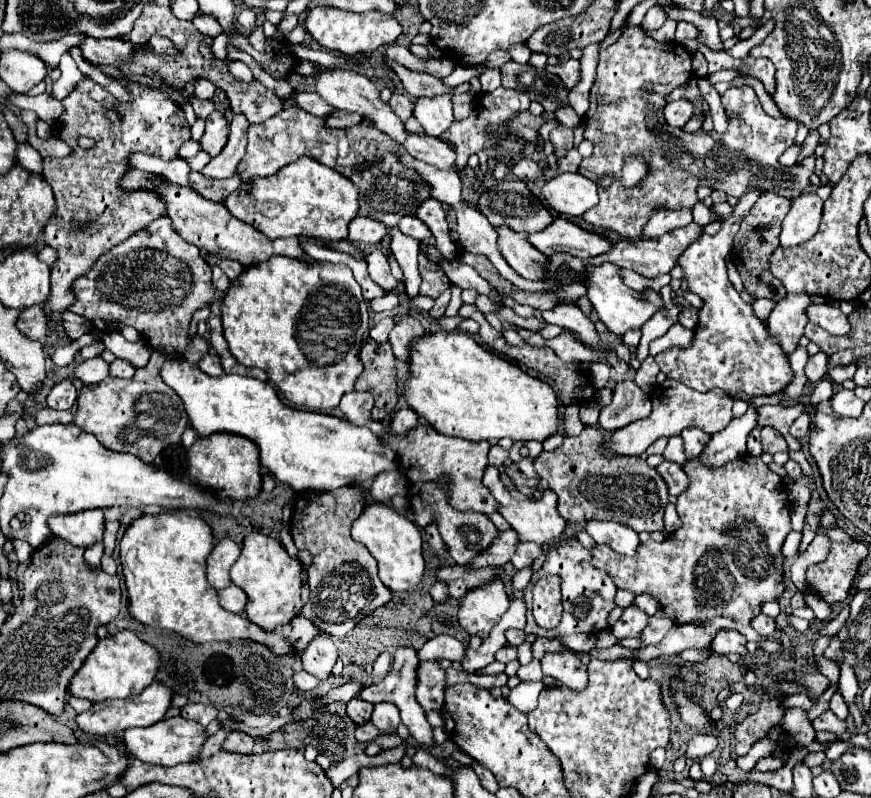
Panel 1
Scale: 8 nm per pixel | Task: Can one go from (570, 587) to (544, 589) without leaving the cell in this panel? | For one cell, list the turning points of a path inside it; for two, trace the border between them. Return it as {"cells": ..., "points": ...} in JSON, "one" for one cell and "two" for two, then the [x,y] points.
{"cells":"two","points":[[553,628],[560,624],[562,616],[562,597],[560,595],[562,580],[557,575],[548,575],[548,577],[542,577],[542,579],[533,582]]}

